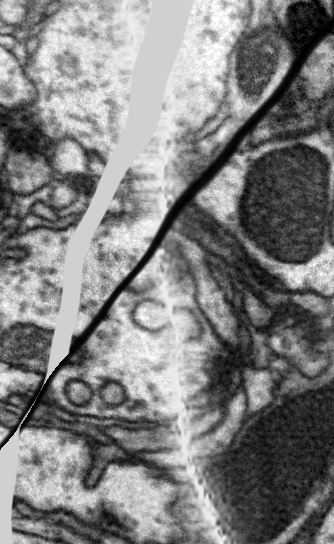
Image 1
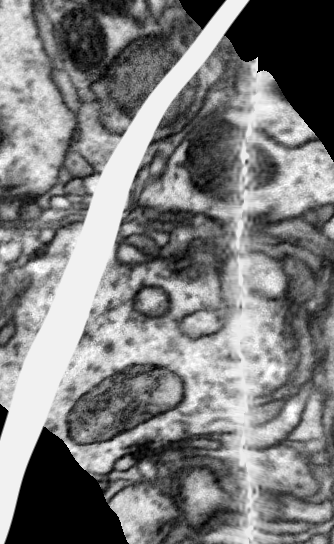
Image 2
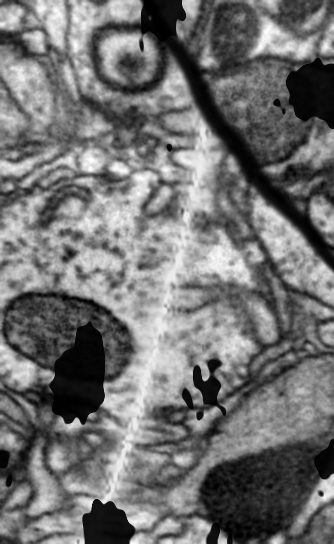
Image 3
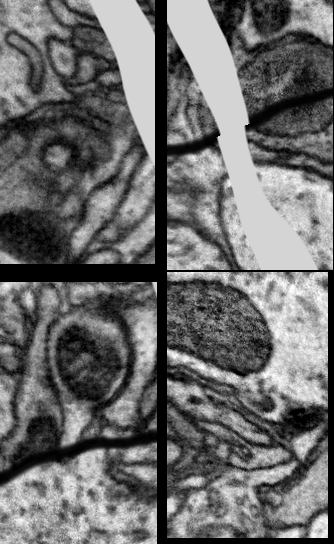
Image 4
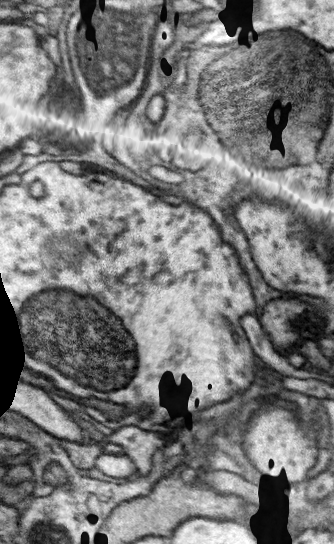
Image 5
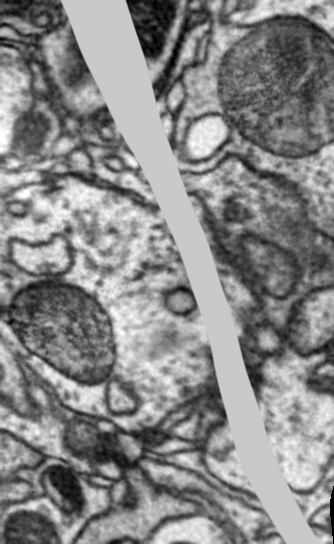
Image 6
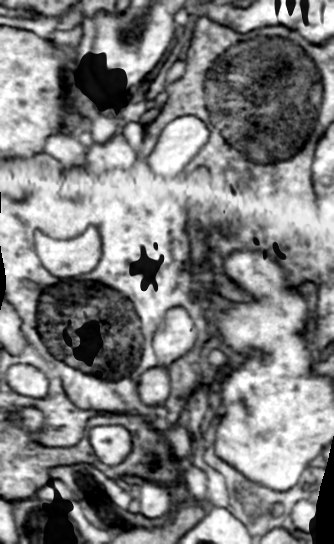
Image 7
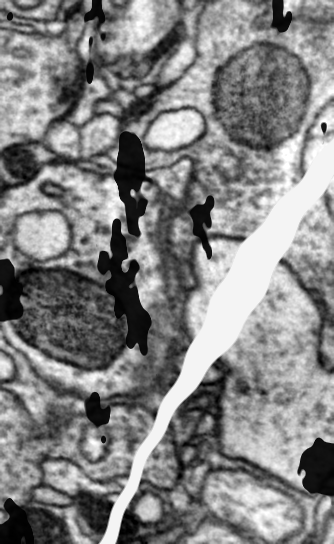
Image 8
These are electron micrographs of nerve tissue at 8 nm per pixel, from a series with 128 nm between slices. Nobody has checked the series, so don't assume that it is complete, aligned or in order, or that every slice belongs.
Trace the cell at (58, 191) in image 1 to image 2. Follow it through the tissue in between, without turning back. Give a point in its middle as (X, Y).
(9, 252)

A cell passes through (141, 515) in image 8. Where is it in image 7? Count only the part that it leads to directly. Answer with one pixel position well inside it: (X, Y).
(156, 502)

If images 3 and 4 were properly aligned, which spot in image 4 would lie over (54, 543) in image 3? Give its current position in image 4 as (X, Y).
(203, 525)

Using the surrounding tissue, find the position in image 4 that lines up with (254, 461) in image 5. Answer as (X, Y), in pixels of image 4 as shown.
(38, 178)

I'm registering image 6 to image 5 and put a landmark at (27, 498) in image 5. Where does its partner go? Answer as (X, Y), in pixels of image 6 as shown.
(10, 498)

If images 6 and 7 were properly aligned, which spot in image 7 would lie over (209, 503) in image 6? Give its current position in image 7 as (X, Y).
(225, 494)

